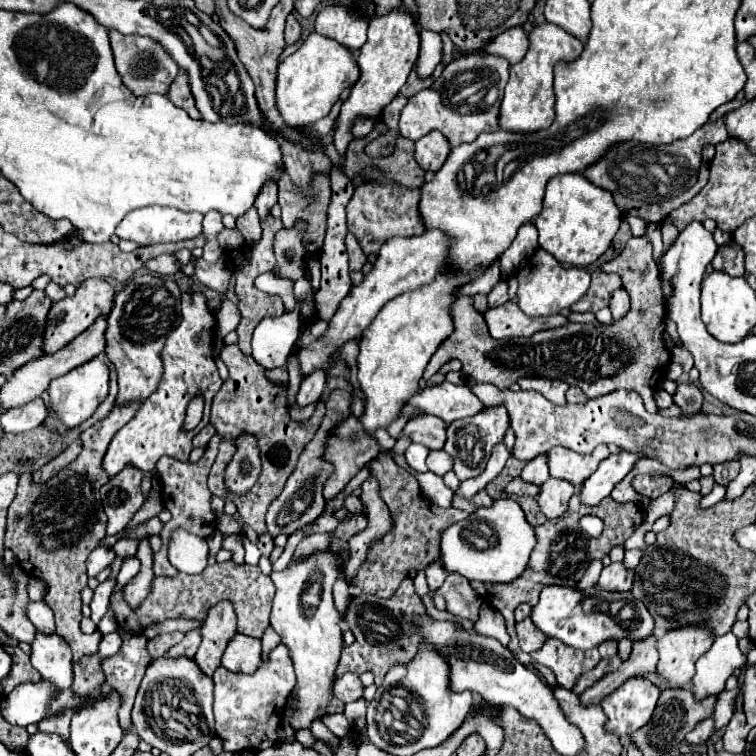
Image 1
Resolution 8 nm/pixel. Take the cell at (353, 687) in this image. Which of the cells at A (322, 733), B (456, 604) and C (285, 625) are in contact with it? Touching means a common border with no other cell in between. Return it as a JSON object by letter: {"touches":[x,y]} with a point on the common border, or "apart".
{"A":"apart","B":"apart","C":{"touches":[333,692]}}

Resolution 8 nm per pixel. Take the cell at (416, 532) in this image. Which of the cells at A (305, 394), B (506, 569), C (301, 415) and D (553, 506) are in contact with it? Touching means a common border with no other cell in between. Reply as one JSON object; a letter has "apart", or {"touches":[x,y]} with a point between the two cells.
{"A":"apart","B":{"touches":[442,532]},"C":"apart","D":"apart"}

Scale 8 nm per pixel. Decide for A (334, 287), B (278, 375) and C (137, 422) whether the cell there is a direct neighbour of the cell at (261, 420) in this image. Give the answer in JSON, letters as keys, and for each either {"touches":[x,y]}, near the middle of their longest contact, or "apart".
{"A":"apart","B":{"touches":[272,381]},"C":{"touches":[212,401]}}

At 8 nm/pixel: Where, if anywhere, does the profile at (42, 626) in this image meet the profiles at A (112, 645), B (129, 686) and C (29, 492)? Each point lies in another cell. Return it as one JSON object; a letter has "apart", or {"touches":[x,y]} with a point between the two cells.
{"A":"apart","B":"apart","C":{"touches":[52,612]}}

